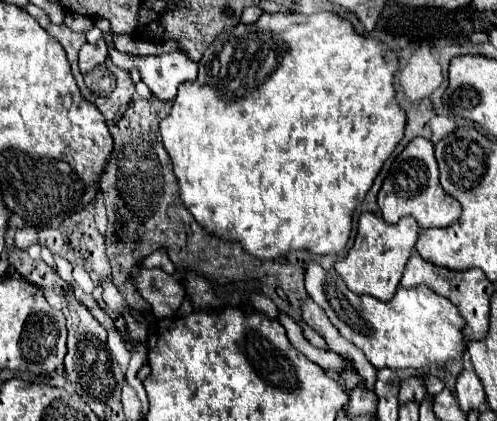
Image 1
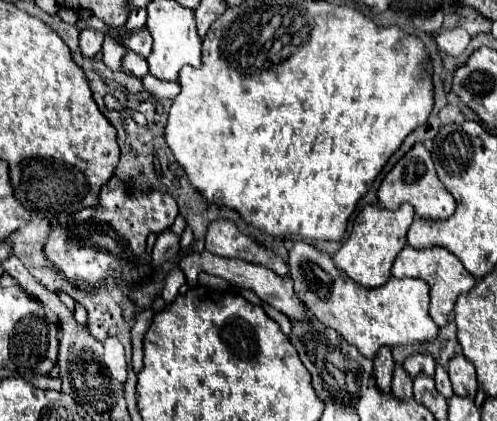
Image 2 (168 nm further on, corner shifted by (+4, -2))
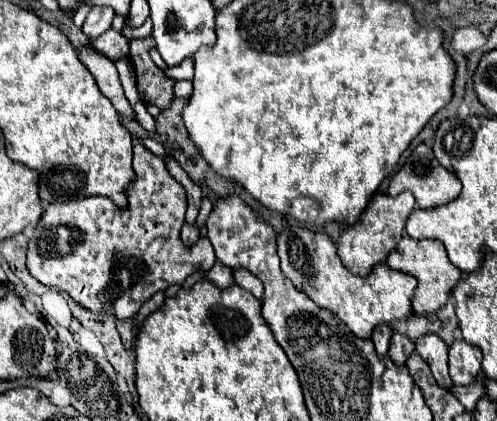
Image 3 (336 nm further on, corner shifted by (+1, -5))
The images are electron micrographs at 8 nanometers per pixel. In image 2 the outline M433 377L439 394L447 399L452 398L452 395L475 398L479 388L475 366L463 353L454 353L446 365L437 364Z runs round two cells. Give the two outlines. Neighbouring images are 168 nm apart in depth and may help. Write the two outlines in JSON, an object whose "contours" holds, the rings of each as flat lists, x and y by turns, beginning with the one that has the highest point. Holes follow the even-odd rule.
{"contours":[[[463,353,455,354,446,364,454,395,475,398,479,388,474,364]],[[441,363,437,364,435,375,433,375,433,377,435,380,436,389,438,389,439,394,442,394,442,396,447,399,452,398,454,392,446,365]]]}

